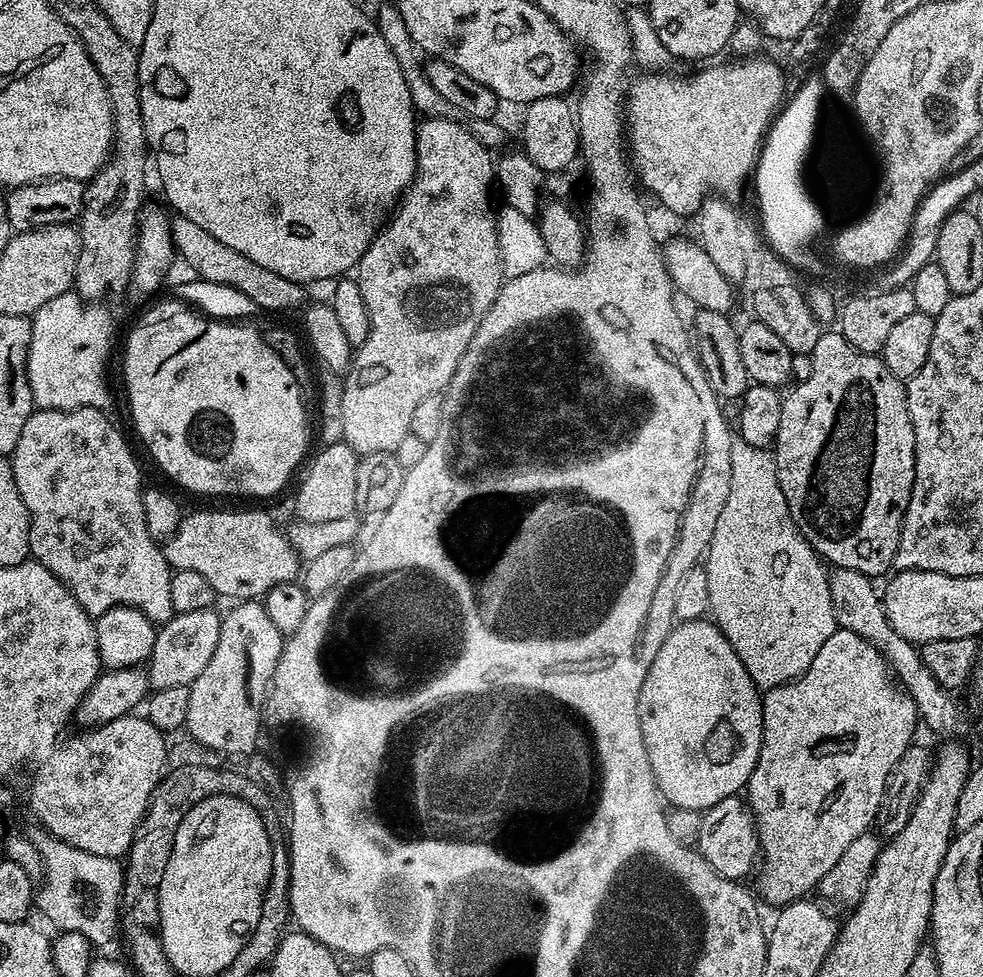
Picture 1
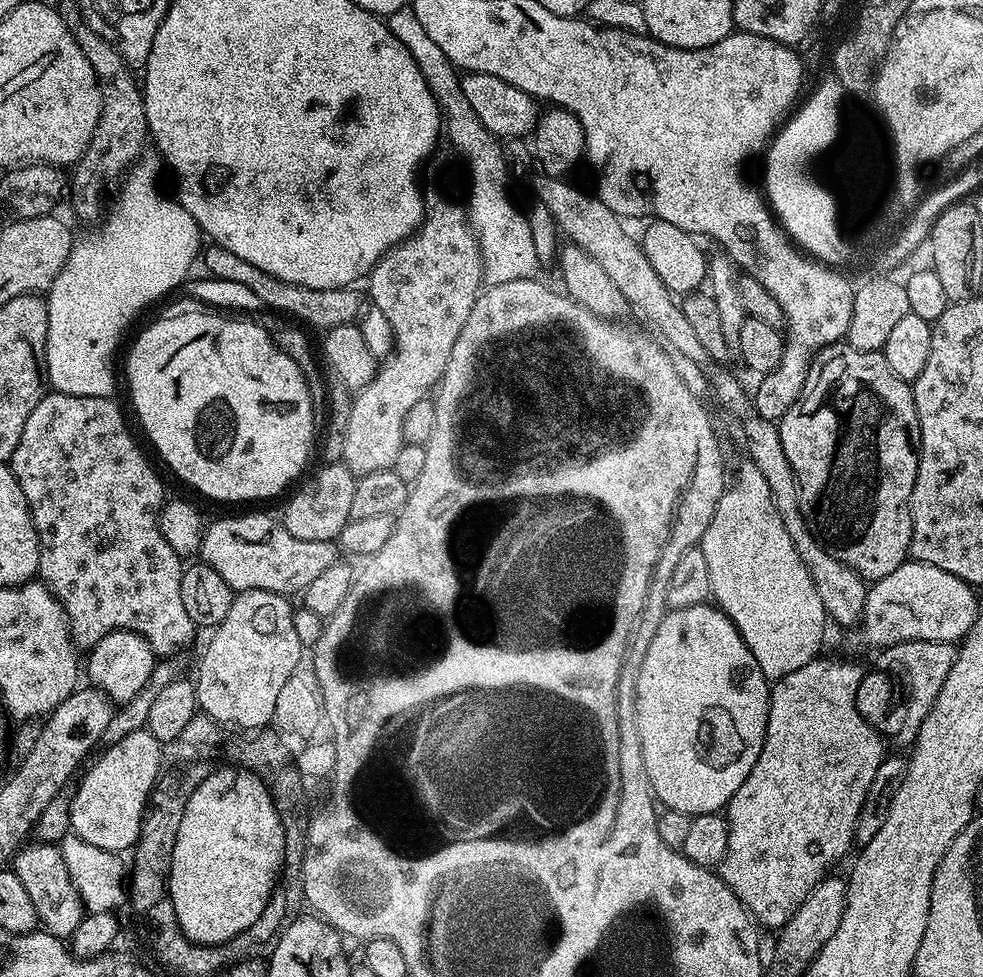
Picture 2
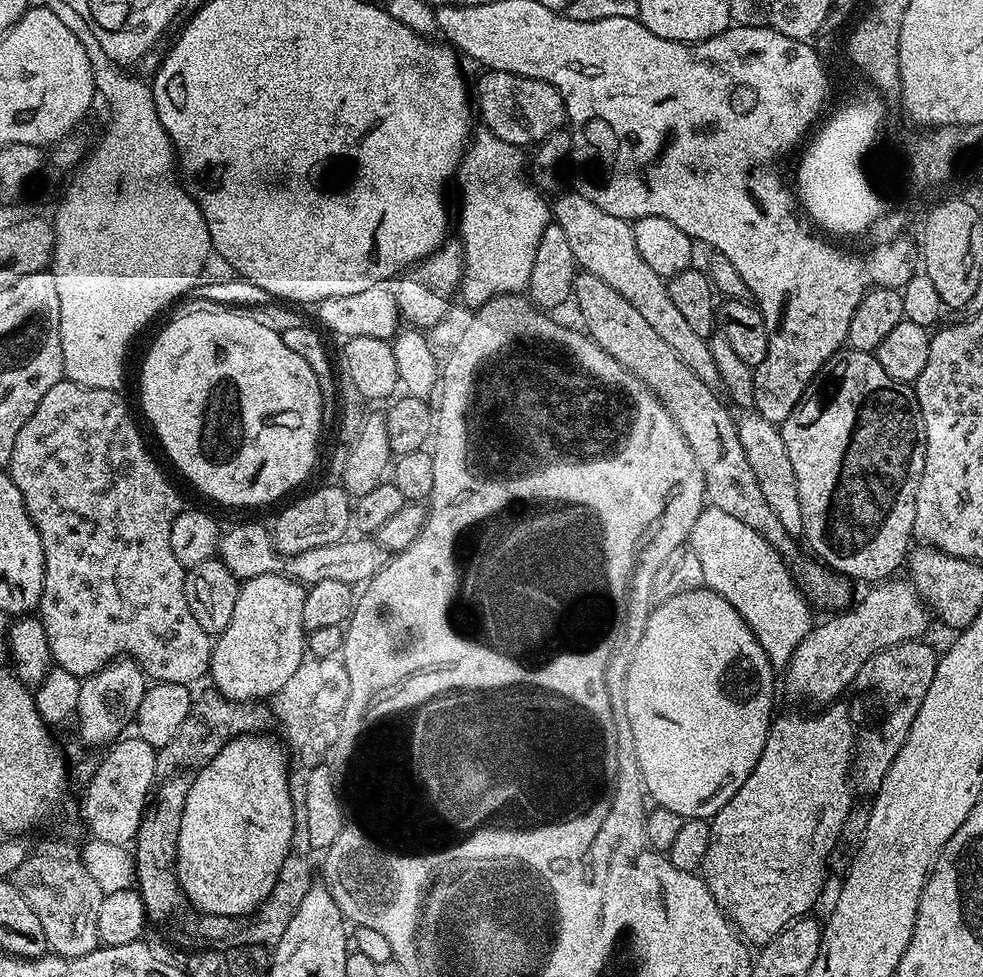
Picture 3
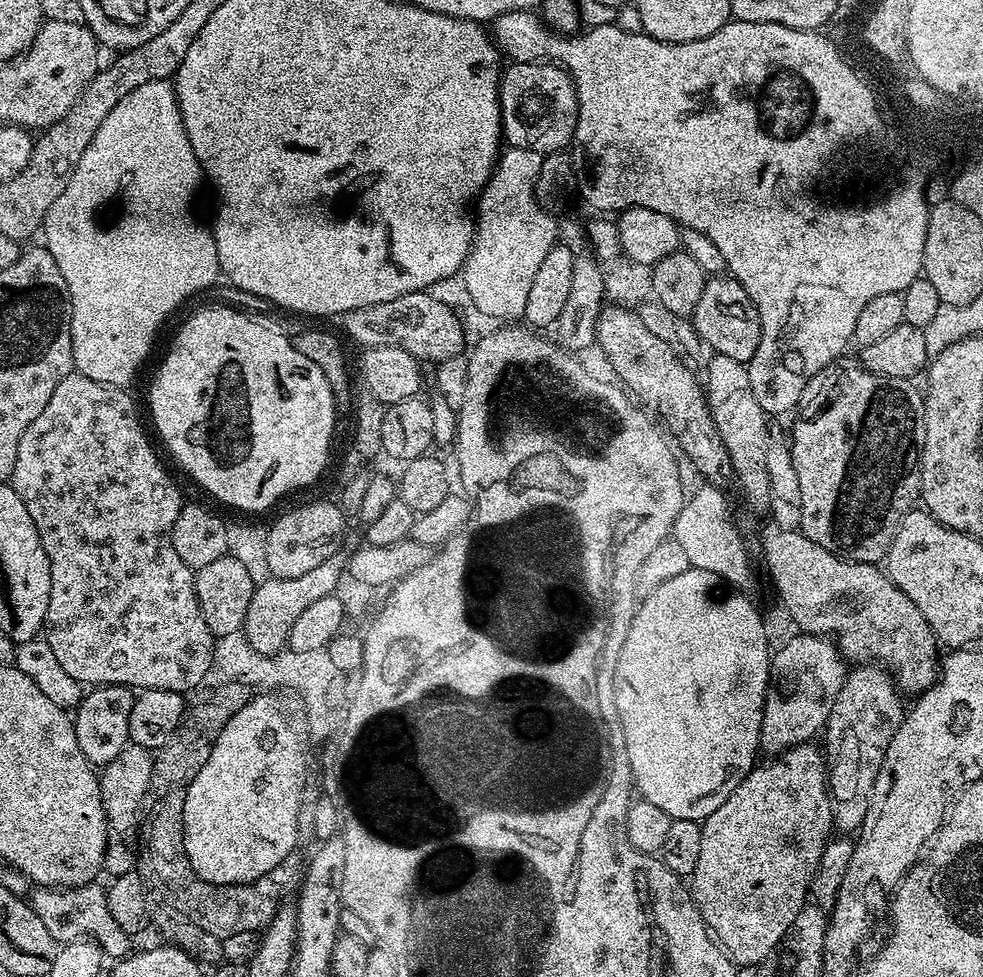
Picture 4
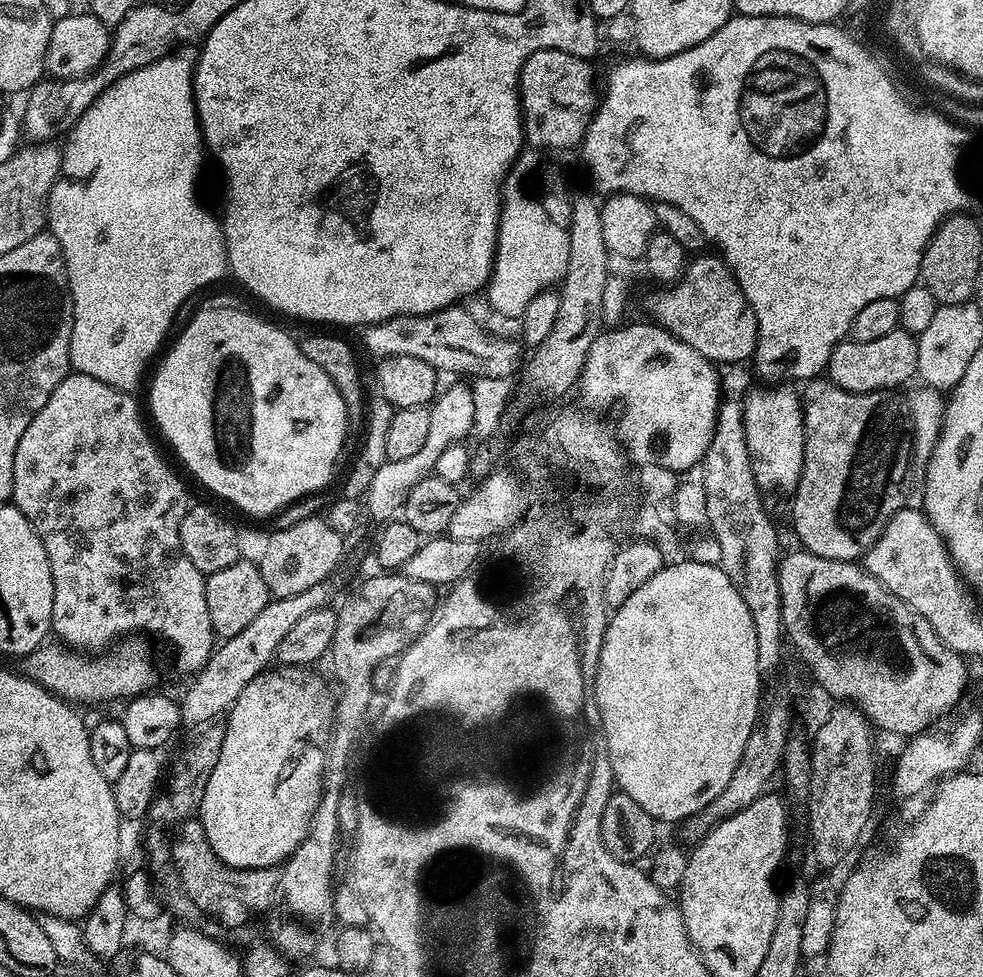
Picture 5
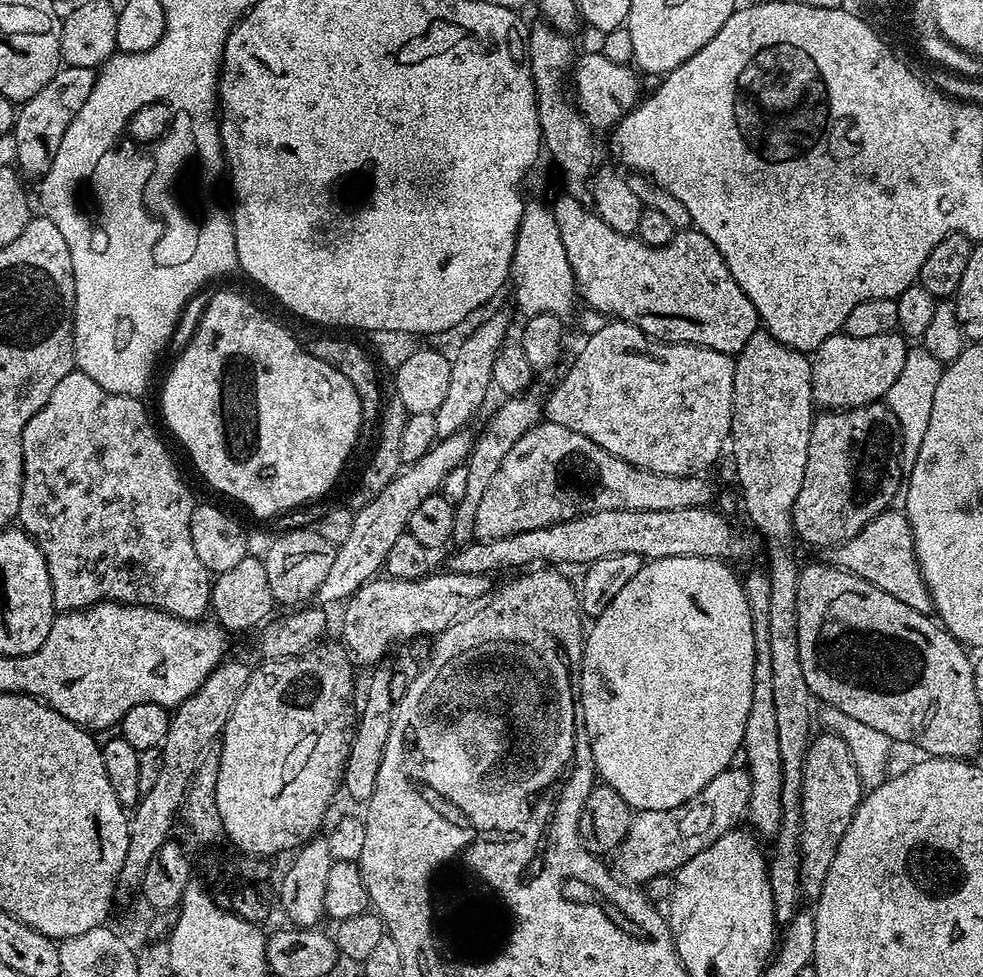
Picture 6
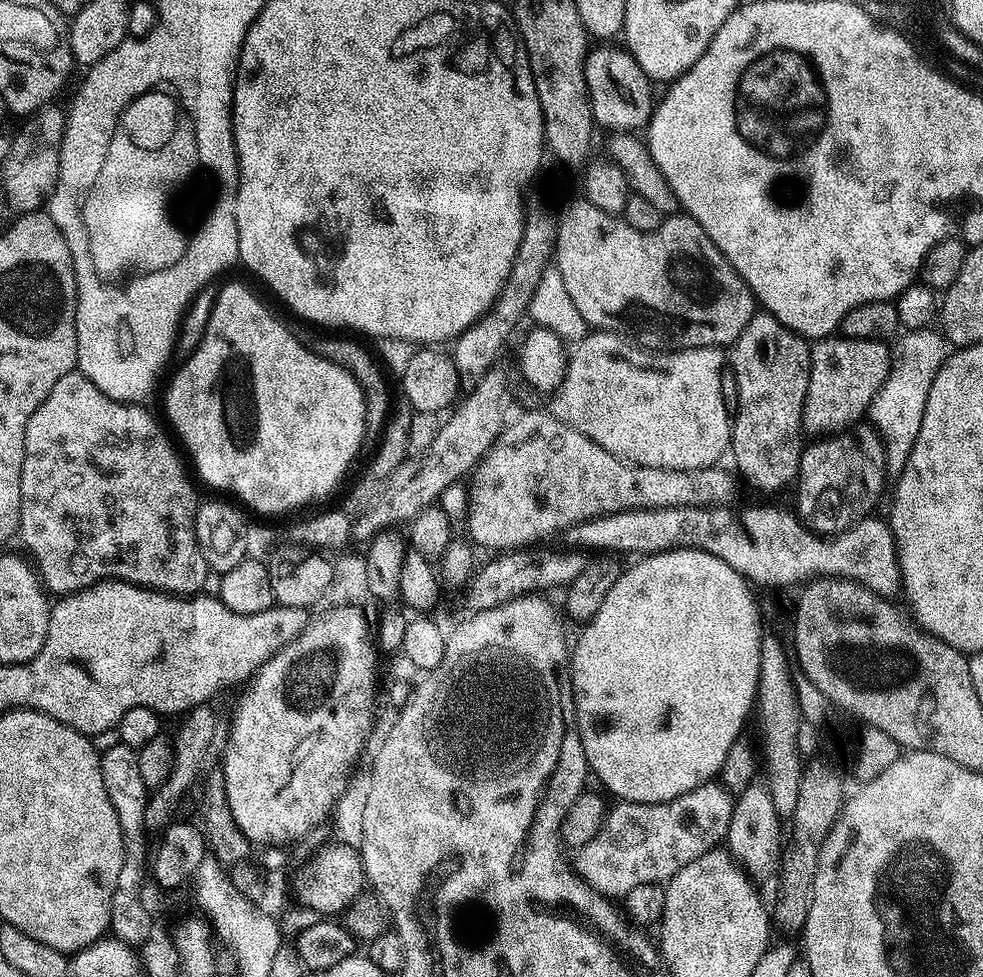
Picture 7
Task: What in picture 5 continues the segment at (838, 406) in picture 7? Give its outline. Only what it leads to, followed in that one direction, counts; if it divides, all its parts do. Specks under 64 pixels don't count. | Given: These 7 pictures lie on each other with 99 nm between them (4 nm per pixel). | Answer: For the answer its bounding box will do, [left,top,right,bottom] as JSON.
[826,330,917,392]

